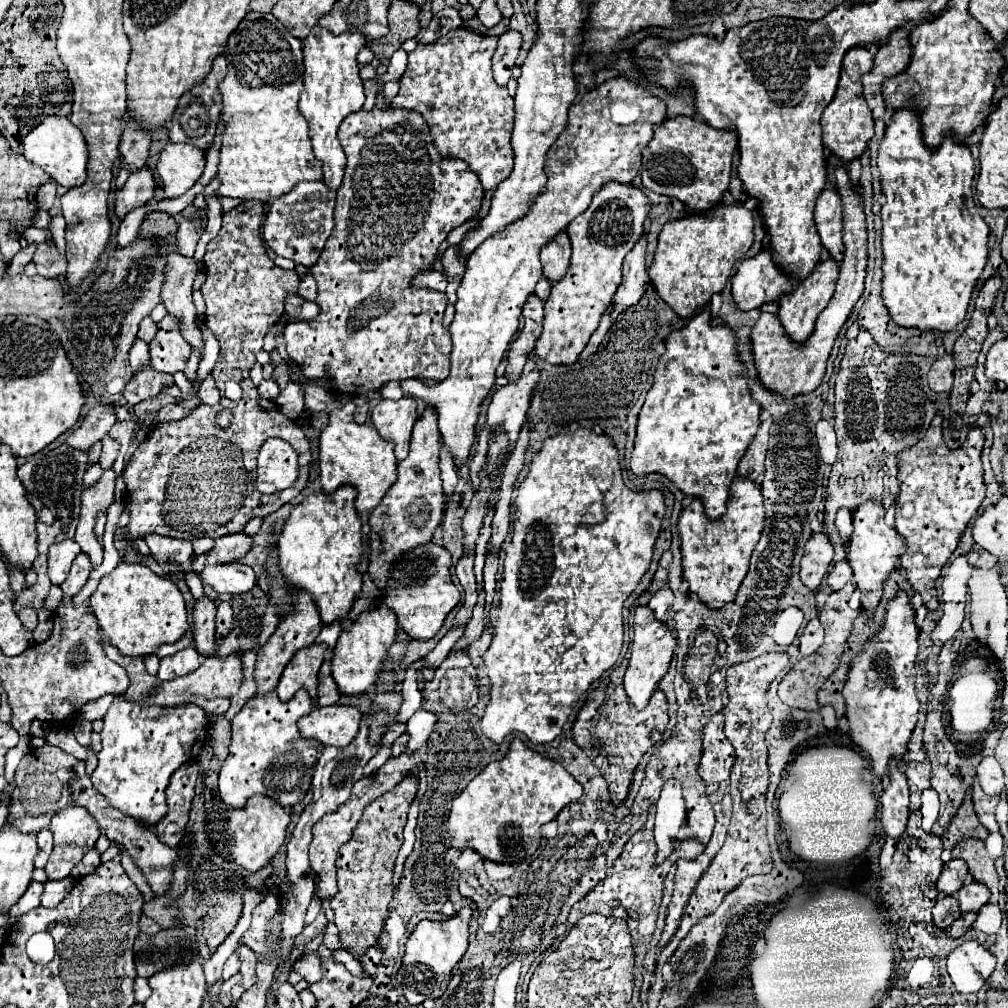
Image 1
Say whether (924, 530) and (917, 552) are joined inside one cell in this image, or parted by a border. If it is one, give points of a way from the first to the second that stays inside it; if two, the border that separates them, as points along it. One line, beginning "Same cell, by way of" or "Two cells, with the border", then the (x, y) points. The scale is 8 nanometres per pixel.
Same cell, by way of (920, 542)

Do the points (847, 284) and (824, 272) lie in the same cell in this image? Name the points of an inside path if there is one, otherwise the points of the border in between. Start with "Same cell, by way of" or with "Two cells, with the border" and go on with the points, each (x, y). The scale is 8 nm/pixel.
Two cells, with the border (777, 315), (784, 332), (790, 337), (790, 340), (797, 345), (804, 344), (814, 333), (818, 316), (826, 309), (834, 295), (839, 276), (838, 264)

